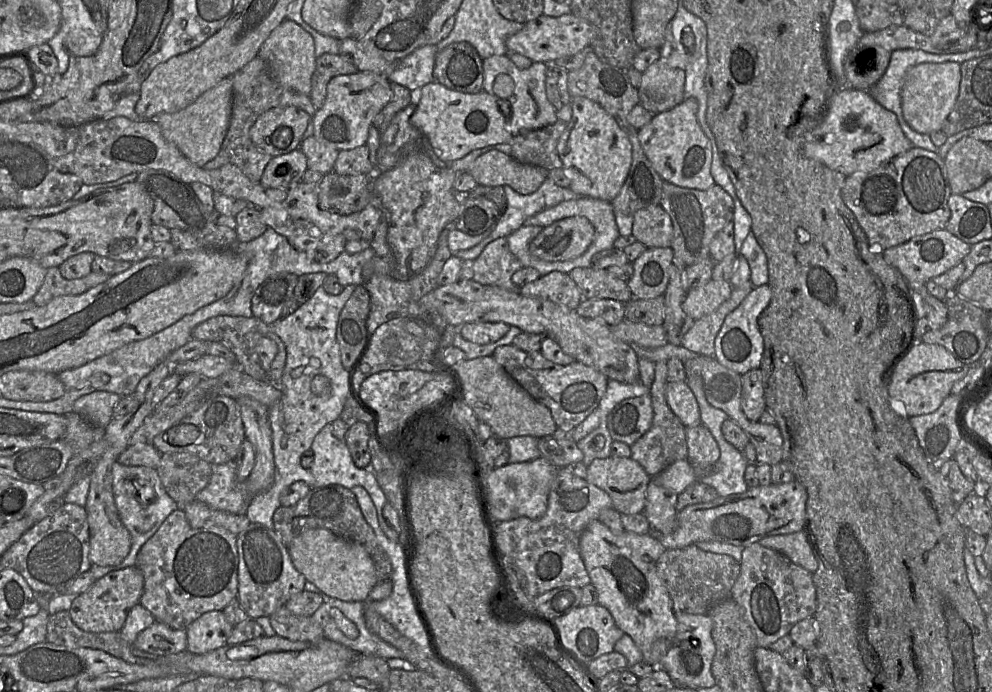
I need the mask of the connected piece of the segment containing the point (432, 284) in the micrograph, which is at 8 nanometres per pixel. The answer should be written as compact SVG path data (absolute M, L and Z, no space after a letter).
M448 228L442 230L438 239L436 253L432 260L420 273L407 280L411 283L412 297L416 301L419 301L422 296L438 287L437 278L444 264L452 255L448 247L448 233Z

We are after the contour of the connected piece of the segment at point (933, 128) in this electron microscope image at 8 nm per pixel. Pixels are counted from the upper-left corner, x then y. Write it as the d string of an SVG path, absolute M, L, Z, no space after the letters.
M957 62L922 63L909 69L901 92L902 113L916 132L931 134L941 131L959 95L961 64Z

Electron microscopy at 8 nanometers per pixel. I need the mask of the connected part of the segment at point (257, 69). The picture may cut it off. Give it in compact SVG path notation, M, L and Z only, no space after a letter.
M256 56L231 77L233 83L232 113L229 127L217 156L203 168L213 170L225 164L236 165L252 182L259 183L265 167L273 156L258 149L252 142L249 131L263 112L278 106L294 106L313 116L316 112L308 95L293 91L278 83L270 74L265 61Z

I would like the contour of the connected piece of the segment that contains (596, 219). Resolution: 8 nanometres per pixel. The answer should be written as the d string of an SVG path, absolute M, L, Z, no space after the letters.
M578 197L573 200L563 201L556 206L548 208L542 212L539 212L528 219L525 220L523 226L541 226L543 228L551 225L552 223L559 221L561 219L573 216L581 216L586 217L594 226L595 233L594 233L594 240L592 244L589 246L587 251L582 254L581 256L567 261L555 261L555 262L548 262L544 261L549 266L552 266L555 271L560 271L564 273L570 273L571 270L577 267L591 267L592 265L592 258L593 256L602 250L606 250L609 248L614 247L615 240L620 236L618 231L618 227L615 220L614 209L611 202L592 198L592 197Z

